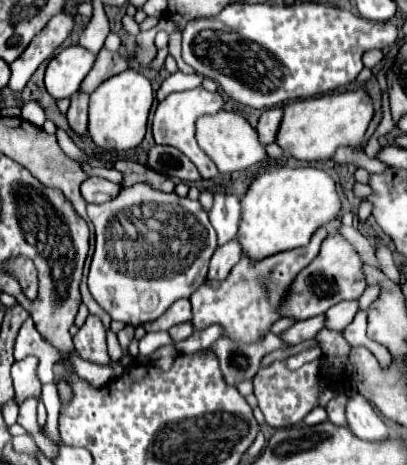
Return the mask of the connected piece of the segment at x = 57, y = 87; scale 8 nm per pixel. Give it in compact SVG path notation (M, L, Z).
M79 45L67 47L59 55L55 55L45 71L45 87L49 95L61 99L71 97L75 91L79 91L79 85L91 71L93 61L95 55Z

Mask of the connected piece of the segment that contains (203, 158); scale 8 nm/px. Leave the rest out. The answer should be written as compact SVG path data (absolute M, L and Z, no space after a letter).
M205 87L171 93L165 101L161 101L157 105L157 111L153 115L153 137L155 137L155 143L177 147L183 155L187 155L195 163L195 167L199 169L199 173L201 173L203 179L217 177L219 171L217 171L215 163L197 145L197 139L195 139L195 121L201 115L215 115L215 113L223 111L223 105L225 105L223 97L219 93L209 93Z

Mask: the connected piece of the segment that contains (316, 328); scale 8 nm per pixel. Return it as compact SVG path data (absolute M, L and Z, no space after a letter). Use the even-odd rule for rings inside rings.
M315 315L311 319L303 319L303 321L297 321L293 327L289 327L285 333L283 333L283 339L291 345L297 345L305 339L313 339L321 329L325 327L325 315Z

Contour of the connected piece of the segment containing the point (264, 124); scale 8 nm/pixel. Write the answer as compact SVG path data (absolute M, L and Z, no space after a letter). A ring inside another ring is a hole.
M283 107L267 109L261 115L259 125L257 125L257 135L259 135L259 141L263 145L273 143L277 139L277 131L279 131L279 125L281 125L281 115L283 115Z

